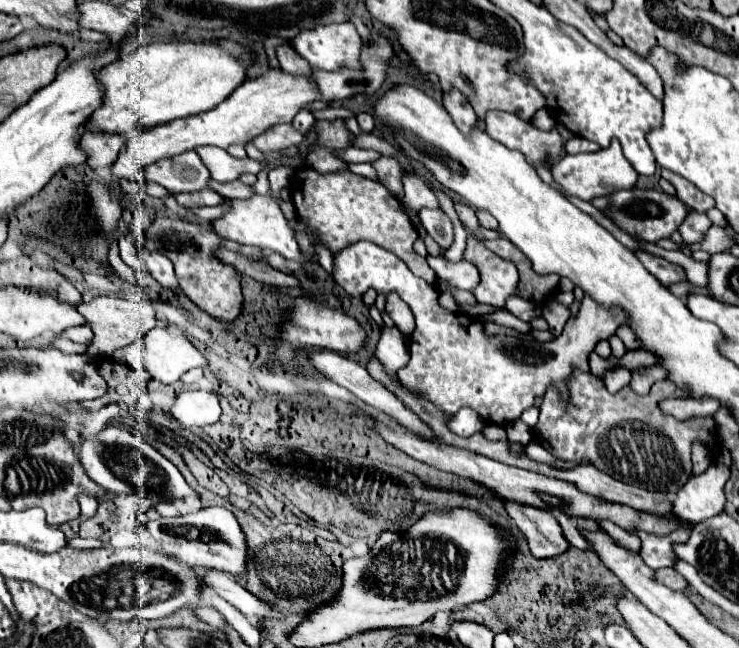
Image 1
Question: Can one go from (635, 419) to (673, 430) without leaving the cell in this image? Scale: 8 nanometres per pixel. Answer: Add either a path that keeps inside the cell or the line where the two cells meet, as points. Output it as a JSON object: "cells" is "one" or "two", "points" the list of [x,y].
{"cells":"one","points":[[653,422]]}

